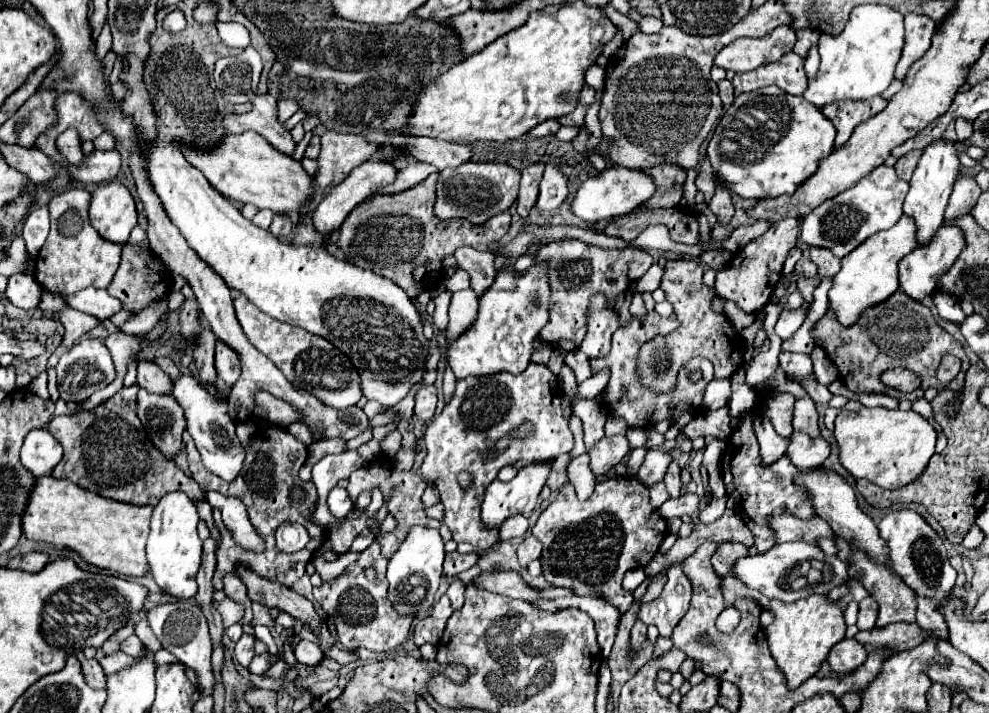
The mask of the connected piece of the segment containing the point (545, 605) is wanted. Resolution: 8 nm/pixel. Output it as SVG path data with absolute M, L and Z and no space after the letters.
M571 595L571 597L553 599L553 601L535 599L535 601L531 601L531 605L539 607L541 611L561 611L561 609L575 607L575 609L581 609L581 611L589 613L591 619L595 621L601 653L603 653L603 657L609 657L615 635L617 635L617 627L619 627L619 611L615 607L611 607L607 601L595 599L595 597Z

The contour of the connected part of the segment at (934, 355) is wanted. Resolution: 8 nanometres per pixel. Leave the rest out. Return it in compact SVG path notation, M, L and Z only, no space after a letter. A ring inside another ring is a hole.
M901 291L893 293L887 301L879 303L877 307L867 309L861 315L861 319L853 327L847 327L847 329L841 327L841 323L837 321L833 311L827 311L819 319L815 333L819 335L823 349L827 351L827 355L839 369L841 381L855 393L883 393L883 395L897 397L899 401L903 401L903 399L915 401L915 399L923 397L923 391L927 387L963 391L969 361L967 361L967 355L965 355L961 343L935 323L935 317L929 307L925 307L923 303L915 303L911 297L907 297ZM947 353L961 359L961 373L955 381L951 381L951 385L941 385L937 381L935 373L937 373L937 367L941 365L941 359ZM895 367L905 367L905 369L911 369L913 373L917 373L923 379L921 387L915 389L913 393L897 393L897 391L891 391L887 385L883 385L881 373L887 369L895 369Z

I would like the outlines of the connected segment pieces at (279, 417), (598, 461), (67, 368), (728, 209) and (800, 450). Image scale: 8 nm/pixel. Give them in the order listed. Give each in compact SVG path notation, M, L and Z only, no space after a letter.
M265 391L257 393L257 405L261 405L261 407L267 411L269 421L271 421L273 425L287 427L287 425L297 423L297 421L299 421L299 423L305 423L303 417L301 417L287 401L277 399L277 397L273 397L273 395L265 393Z
M623 435L603 437L589 449L589 467L595 475L603 475L611 467L615 467L625 457L627 451L629 451L629 445Z
M81 339L73 349L61 355L57 363L57 387L63 401L85 401L99 389L105 389L117 377L109 349L99 339Z
M721 183L717 185L717 191L715 191L715 195L713 195L711 203L709 203L709 209L715 213L715 217L717 217L717 221L721 225L731 223L735 209L733 209L733 203L731 203L731 193L729 193L729 189L725 185L721 185Z
M793 431L785 455L797 469L815 469L821 467L821 463L829 457L829 443L825 439Z

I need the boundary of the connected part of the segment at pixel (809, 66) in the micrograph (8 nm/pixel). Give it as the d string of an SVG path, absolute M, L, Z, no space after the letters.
M813 45L805 57L805 71L809 77L815 77L817 73L817 67L819 67L819 53L817 53L817 45Z

